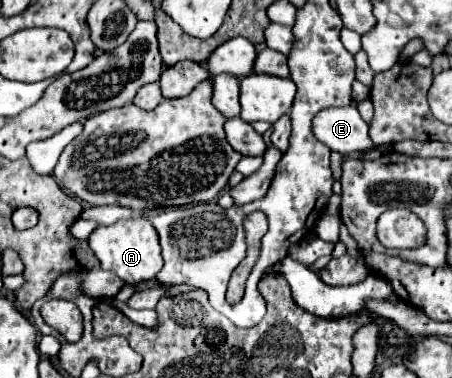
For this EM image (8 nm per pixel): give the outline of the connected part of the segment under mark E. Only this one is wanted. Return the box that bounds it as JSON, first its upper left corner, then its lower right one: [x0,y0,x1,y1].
[313,105,377,155]

